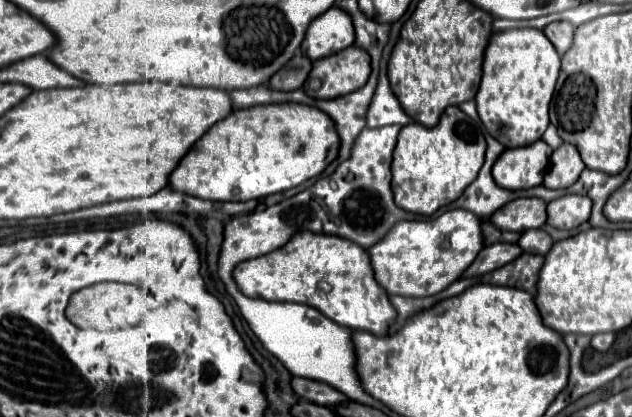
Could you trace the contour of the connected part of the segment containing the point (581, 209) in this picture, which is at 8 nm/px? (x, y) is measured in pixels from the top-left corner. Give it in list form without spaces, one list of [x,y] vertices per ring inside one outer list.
[[[580,194],[560,196],[548,202],[546,224],[560,228],[560,230],[576,228],[590,218],[590,208],[592,208],[592,200],[588,196],[580,196]]]

